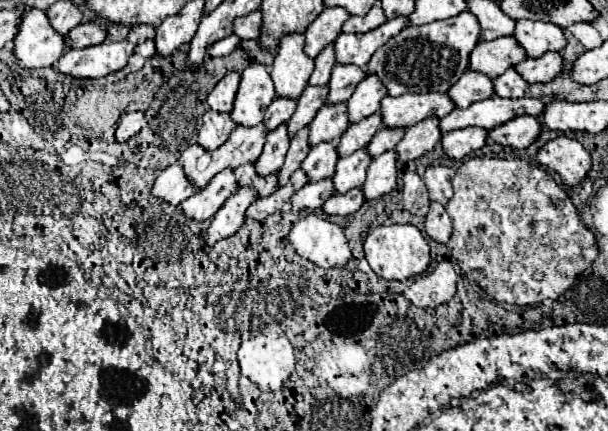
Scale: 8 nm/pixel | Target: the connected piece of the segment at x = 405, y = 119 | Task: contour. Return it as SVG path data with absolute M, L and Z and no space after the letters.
M427 92L427 94L401 94L401 96L385 96L381 100L381 114L383 126L397 128L397 126L413 126L425 118L451 114L455 110L453 100L441 92Z

